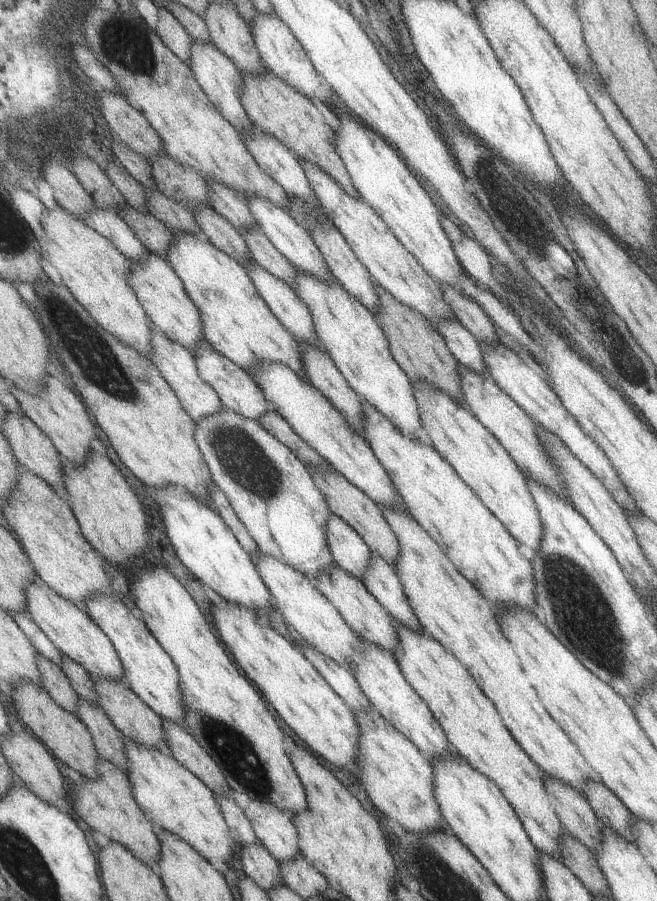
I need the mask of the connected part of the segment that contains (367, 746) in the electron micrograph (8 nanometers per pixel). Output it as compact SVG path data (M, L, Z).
M376 711L355 712L360 728L360 756L358 776L375 808L394 819L405 832L432 834L447 827L434 796L434 768L432 762L408 738L404 738Z

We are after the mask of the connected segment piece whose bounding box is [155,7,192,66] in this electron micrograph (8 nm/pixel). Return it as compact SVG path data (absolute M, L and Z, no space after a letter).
M160 7L158 16L159 19L155 26L156 34L181 61L189 66L189 48L192 39L168 9Z

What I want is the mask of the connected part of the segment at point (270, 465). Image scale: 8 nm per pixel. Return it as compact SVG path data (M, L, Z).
M226 409L220 410L220 412L214 412L212 416L206 416L196 423L196 432L194 432L194 440L198 444L198 449L202 452L204 463L208 466L209 472L212 476L212 481L215 486L226 496L228 503L232 506L234 513L238 516L238 519L244 524L246 530L252 539L256 542L257 548L262 554L270 556L276 560L280 560L282 564L293 568L296 571L302 573L302 575L310 576L310 578L316 578L318 574L326 574L326 572L332 572L332 566L335 565L332 559L328 542L326 539L326 523L330 518L330 510L326 505L324 496L320 493L320 490L316 488L312 474L308 472L308 468L286 447L281 444L276 438L273 438L264 428L259 426L259 423L253 420L244 418L233 411Z

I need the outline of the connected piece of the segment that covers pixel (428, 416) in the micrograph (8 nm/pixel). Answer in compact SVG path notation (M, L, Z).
M416 382L413 385L413 394L420 410L420 422L424 426L425 435L429 437L432 447L452 466L458 477L474 492L488 511L500 520L514 540L537 551L544 536L542 518L532 498L532 492L528 488L528 480L508 452L502 448L502 444L472 415L472 412L469 412L466 406L456 404L456 401L444 396L444 392L435 390L429 383Z

